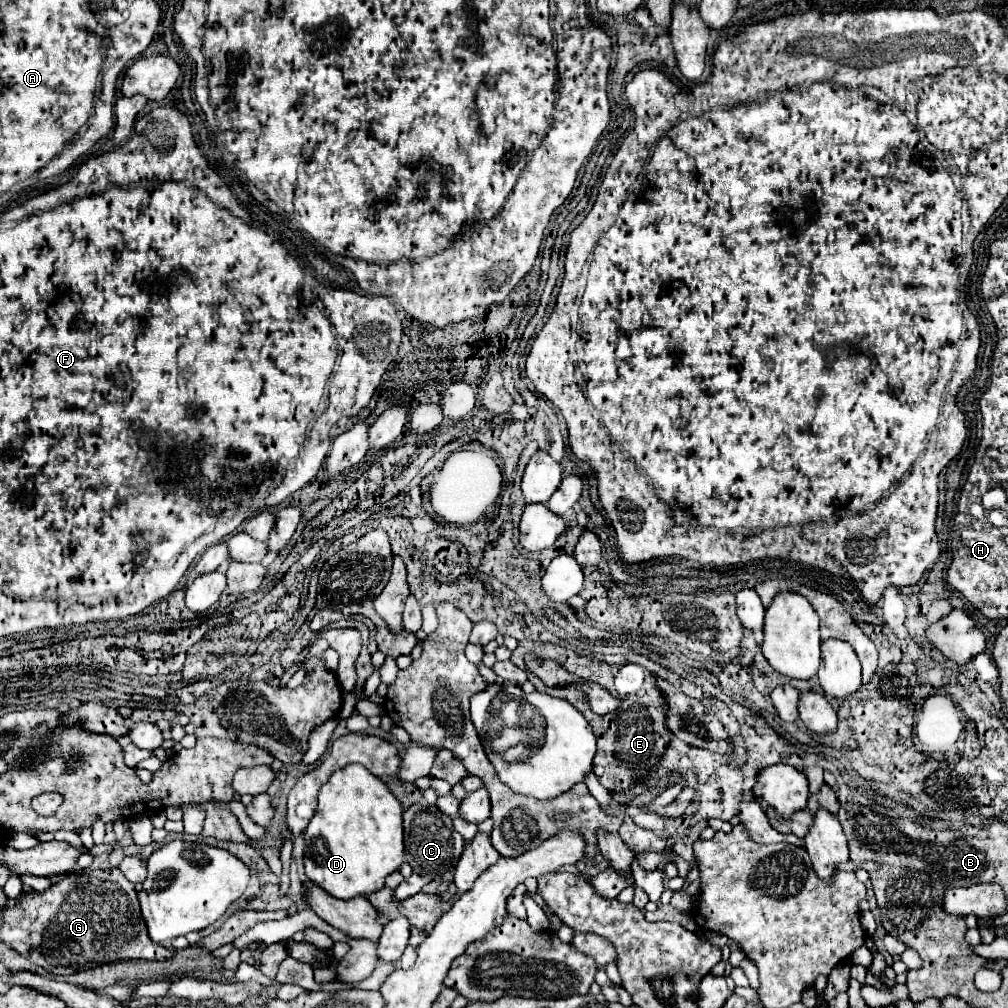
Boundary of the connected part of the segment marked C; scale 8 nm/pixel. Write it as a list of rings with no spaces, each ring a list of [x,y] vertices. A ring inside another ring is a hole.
[[[421,804],[409,806],[403,814],[403,828],[405,828],[405,860],[407,860],[407,864],[413,866],[413,874],[395,888],[393,900],[405,900],[405,898],[417,894],[437,874],[445,874],[445,872],[453,870],[463,852],[463,846],[465,846],[463,836],[459,832],[455,832],[455,828],[453,828],[453,820],[449,816],[441,814],[441,810],[437,806],[421,806]]]

